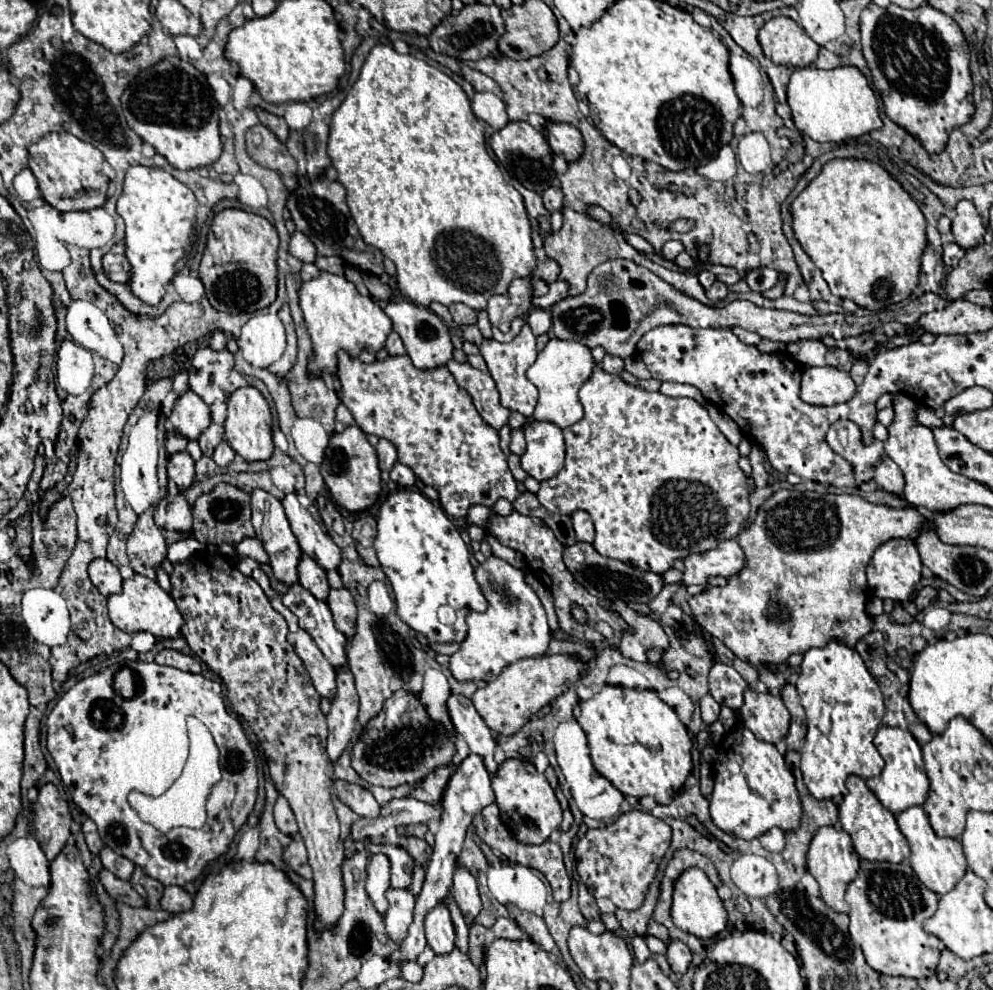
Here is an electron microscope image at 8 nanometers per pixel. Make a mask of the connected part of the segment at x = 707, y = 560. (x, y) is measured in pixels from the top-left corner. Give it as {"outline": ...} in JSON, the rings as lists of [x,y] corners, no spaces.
{"outline":[[[724,539],[716,549],[686,557],[684,565],[686,571],[682,577],[682,585],[706,585],[706,579],[710,575],[730,577],[738,573],[744,565],[744,553],[734,539]]]}

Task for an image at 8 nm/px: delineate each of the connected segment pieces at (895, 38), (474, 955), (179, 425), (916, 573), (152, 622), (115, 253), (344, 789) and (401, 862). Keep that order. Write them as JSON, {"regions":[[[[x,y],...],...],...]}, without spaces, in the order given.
{"regions":[[[[870,3],[860,15],[860,31],[862,31],[862,49],[872,71],[874,87],[878,89],[886,115],[904,127],[908,133],[914,133],[918,141],[930,151],[938,153],[946,145],[946,137],[950,129],[964,125],[970,121],[974,113],[972,105],[972,79],[970,79],[970,49],[968,43],[956,25],[956,21],[934,7],[920,5],[918,9],[902,9],[898,5],[878,7]]],[[[478,923],[470,925],[470,961],[480,967],[482,965],[482,957],[484,957],[484,927]]],[[[192,389],[182,393],[172,409],[172,415],[168,417],[170,427],[180,431],[186,439],[198,439],[198,435],[210,425],[210,407],[198,397]]],[[[890,539],[884,545],[880,545],[866,569],[868,585],[880,599],[892,599],[892,601],[906,601],[912,597],[920,577],[922,577],[922,561],[916,549],[916,543],[912,539]]],[[[134,575],[132,579],[124,579],[124,589],[120,595],[110,595],[108,597],[108,611],[110,611],[110,621],[126,631],[126,633],[136,633],[136,631],[150,631],[154,637],[178,637],[180,627],[182,627],[182,615],[174,603],[174,599],[158,585],[158,581],[144,577],[144,575]]],[[[116,243],[102,259],[104,263],[104,271],[108,273],[108,277],[116,283],[128,283],[132,277],[132,267],[130,261],[126,257],[126,247],[124,243]]],[[[334,781],[334,787],[338,791],[340,801],[346,803],[356,815],[366,819],[380,817],[380,805],[376,803],[368,789],[362,789],[360,785],[350,785],[348,781]]],[[[372,843],[370,845],[370,853],[382,853],[390,859],[392,865],[392,887],[410,887],[412,881],[412,869],[414,869],[414,861],[412,857],[396,845],[384,845],[384,843]]]]}

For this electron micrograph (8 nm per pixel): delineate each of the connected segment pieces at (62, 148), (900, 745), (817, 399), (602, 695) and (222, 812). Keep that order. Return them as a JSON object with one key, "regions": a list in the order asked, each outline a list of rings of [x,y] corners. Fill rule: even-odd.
{"regions":[[[[60,131],[48,133],[38,143],[30,145],[30,169],[38,179],[40,195],[58,211],[78,211],[102,207],[108,191],[108,177],[102,173],[104,155],[90,143]]],[[[880,725],[880,729],[874,737],[874,745],[880,751],[882,759],[886,761],[886,765],[878,777],[866,779],[866,785],[872,789],[872,793],[878,797],[878,801],[882,801],[882,805],[886,805],[886,809],[890,809],[894,815],[902,813],[904,809],[908,809],[912,805],[922,805],[928,797],[930,781],[926,775],[922,749],[920,749],[918,741],[912,737],[912,733],[902,731],[900,727]]],[[[828,365],[826,367],[806,367],[802,373],[802,401],[804,403],[830,407],[830,405],[850,401],[854,397],[854,393],[856,393],[856,385],[850,379],[850,375],[836,367],[828,367]]],[[[604,685],[592,699],[582,701],[580,709],[578,723],[588,735],[596,771],[624,795],[650,795],[656,803],[668,805],[692,771],[692,739],[676,711],[656,691],[618,685]]],[[[126,661],[124,663],[134,677],[134,697],[124,699],[114,689],[114,673],[116,669],[106,669],[104,673],[96,673],[78,681],[72,689],[68,689],[62,699],[50,711],[46,725],[48,725],[48,751],[56,761],[58,773],[68,787],[72,801],[98,825],[102,841],[114,849],[116,853],[128,857],[136,865],[140,865],[150,877],[158,879],[164,885],[178,885],[184,887],[186,883],[194,881],[206,863],[226,853],[230,841],[234,839],[236,831],[246,823],[250,811],[254,809],[258,791],[258,769],[255,748],[250,745],[242,723],[226,711],[222,685],[218,681],[206,679],[204,675],[194,675],[188,671],[180,671],[168,665],[146,663],[146,661]],[[98,701],[112,701],[116,707],[116,715],[110,717],[104,725],[92,719],[92,705]],[[194,715],[202,719],[202,723],[210,729],[218,749],[220,749],[220,767],[222,779],[212,787],[206,811],[208,821],[202,829],[188,829],[176,827],[170,833],[162,833],[154,829],[150,823],[144,823],[132,805],[126,801],[130,791],[138,789],[146,795],[158,795],[156,791],[166,791],[182,773],[182,767],[188,757],[188,743],[186,743],[186,717]]]]}

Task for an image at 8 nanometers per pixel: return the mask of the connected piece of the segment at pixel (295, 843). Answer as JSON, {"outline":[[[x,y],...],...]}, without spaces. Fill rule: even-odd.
{"outline":[[[300,835],[292,837],[292,843],[286,847],[284,861],[288,861],[290,867],[298,875],[302,875],[304,879],[312,879],[312,869],[308,865],[308,853],[306,853],[306,847],[304,847],[304,841],[302,841]]]}

